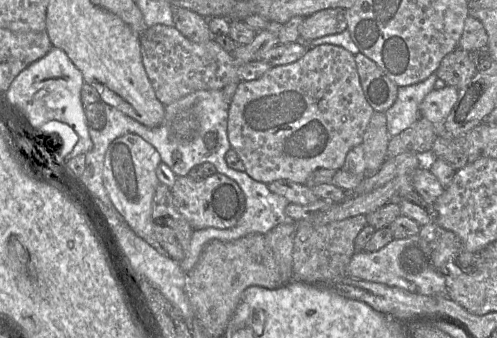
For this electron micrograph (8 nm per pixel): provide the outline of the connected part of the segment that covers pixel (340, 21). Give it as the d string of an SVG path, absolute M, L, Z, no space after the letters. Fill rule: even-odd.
M323 9L304 18L300 27L300 40L297 42L310 42L323 36L341 33L347 28L346 9Z

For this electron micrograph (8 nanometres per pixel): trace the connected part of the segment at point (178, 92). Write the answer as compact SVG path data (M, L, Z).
M153 25L140 34L142 61L156 97L165 106L199 90L222 90L231 83L241 83L262 77L272 67L263 61L238 63L231 53L221 48L215 40L196 43L187 39L175 27Z

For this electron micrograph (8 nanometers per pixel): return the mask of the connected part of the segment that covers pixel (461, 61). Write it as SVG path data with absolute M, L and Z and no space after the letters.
M459 47L448 53L436 70L438 78L443 80L446 86L458 89L469 83L477 72L472 53Z

